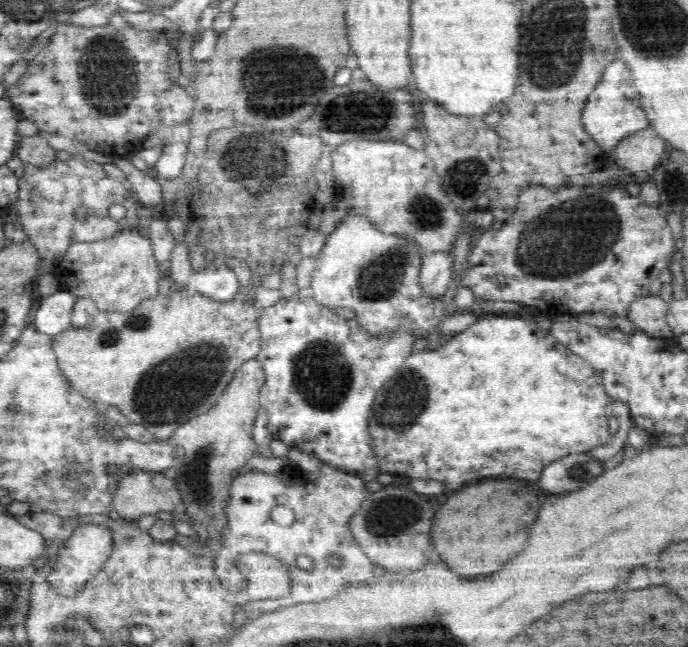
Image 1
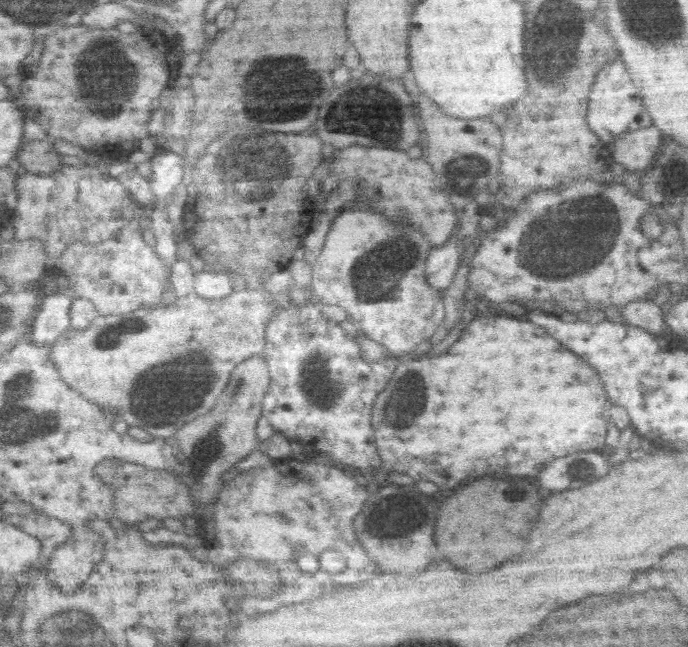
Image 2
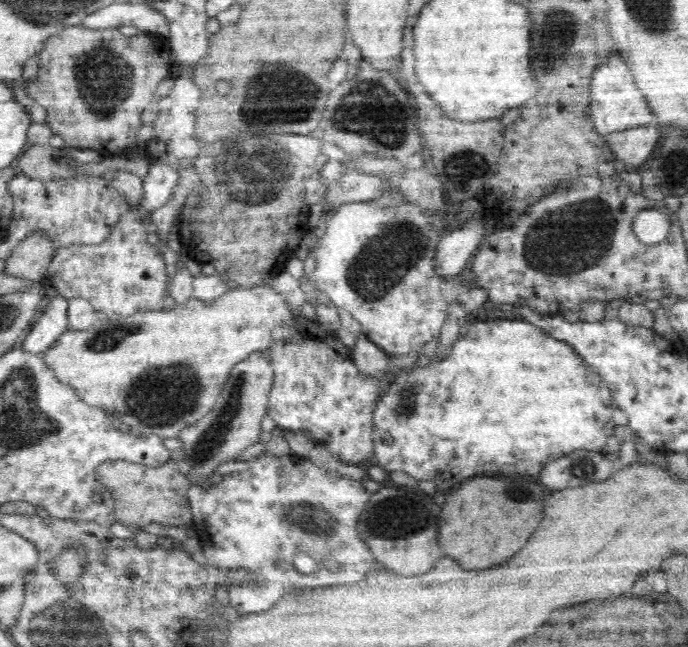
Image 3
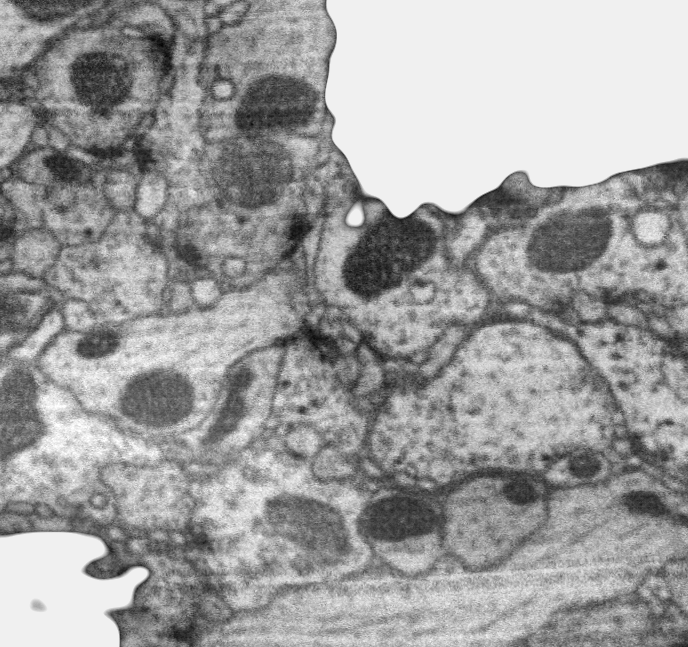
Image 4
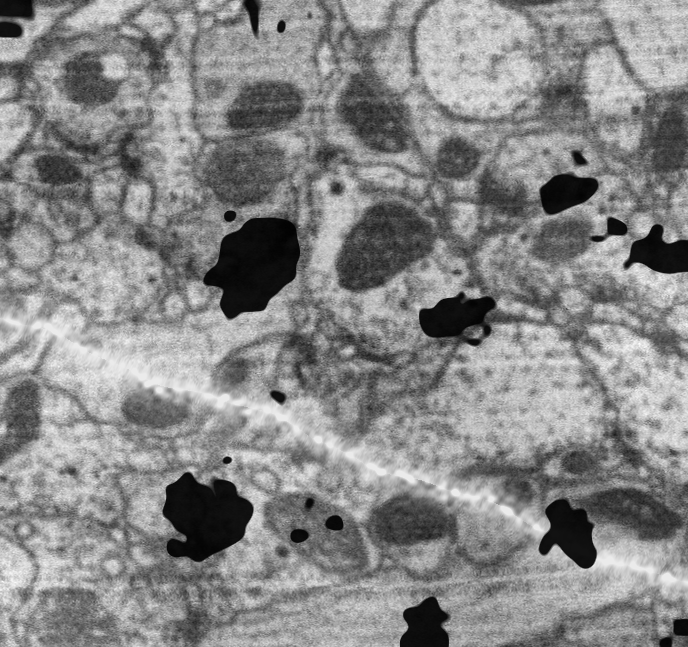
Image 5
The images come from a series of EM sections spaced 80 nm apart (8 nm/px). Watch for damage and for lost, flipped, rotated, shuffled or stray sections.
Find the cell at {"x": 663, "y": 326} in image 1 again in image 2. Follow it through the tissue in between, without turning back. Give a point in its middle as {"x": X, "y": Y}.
{"x": 644, "y": 313}

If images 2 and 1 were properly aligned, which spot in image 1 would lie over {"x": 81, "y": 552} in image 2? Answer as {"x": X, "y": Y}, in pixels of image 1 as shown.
{"x": 81, "y": 552}

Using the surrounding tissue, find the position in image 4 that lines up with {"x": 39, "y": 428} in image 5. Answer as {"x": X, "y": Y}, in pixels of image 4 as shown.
{"x": 31, "y": 425}

